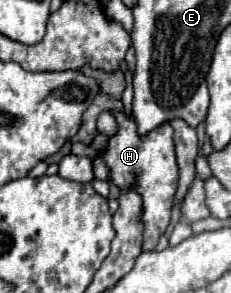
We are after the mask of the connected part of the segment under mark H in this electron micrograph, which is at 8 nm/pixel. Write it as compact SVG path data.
M111 110L117 120L117 132L109 138L109 144L103 152L103 160L109 168L109 180L119 186L121 192L135 190L143 198L143 250L149 252L157 246L159 236L167 230L171 220L171 208L175 200L179 170L175 160L175 146L173 146L173 128L169 122L157 126L147 134L137 132L135 118L125 114L125 110Z

